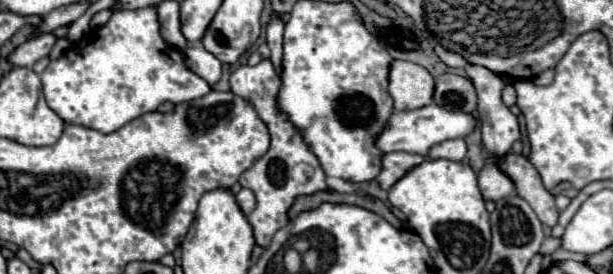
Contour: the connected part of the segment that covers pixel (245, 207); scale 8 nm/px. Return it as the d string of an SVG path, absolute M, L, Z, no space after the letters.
M241 189L241 191L235 195L235 199L237 199L237 205L241 207L241 211L243 211L245 215L249 215L249 213L253 211L253 205L255 205L253 191L249 191L249 189Z

